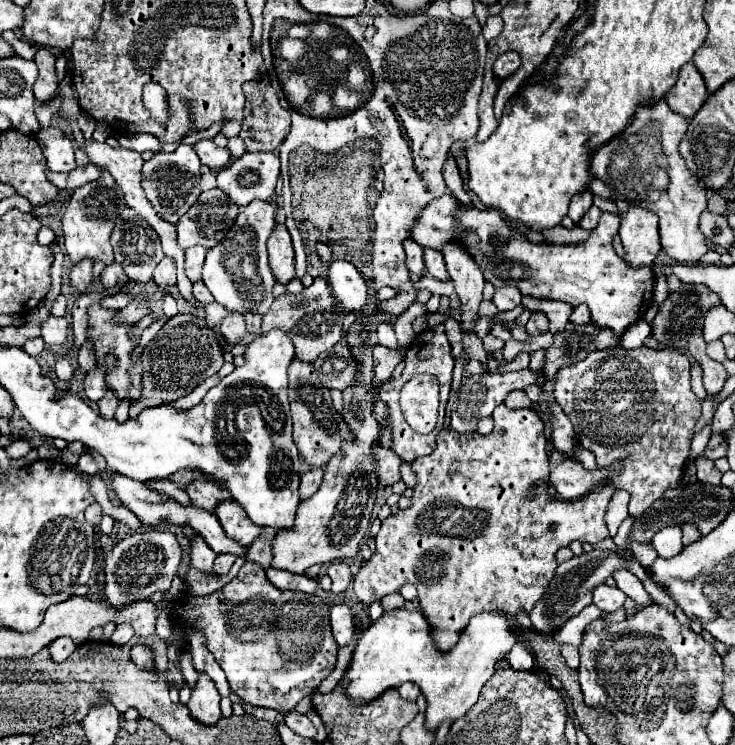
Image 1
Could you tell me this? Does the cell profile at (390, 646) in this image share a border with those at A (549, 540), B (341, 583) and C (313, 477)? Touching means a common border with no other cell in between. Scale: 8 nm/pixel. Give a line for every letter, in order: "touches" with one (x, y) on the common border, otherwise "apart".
A: touches (463, 629)
B: apart
C: apart

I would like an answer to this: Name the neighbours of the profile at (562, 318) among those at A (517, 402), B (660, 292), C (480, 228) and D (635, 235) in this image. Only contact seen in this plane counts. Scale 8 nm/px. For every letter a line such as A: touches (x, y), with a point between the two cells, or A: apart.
A: apart
B: apart
C: touches (550, 299)
D: apart

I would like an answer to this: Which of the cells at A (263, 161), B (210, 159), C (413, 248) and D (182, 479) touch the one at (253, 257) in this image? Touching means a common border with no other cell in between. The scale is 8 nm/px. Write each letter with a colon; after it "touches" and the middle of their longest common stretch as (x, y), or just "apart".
A: touches (253, 200)
B: apart
C: apart
D: apart

